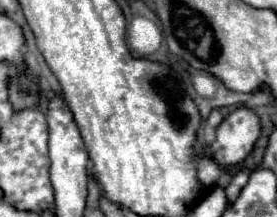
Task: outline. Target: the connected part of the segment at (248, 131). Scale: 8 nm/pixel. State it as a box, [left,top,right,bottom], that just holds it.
[203,107,261,167]

